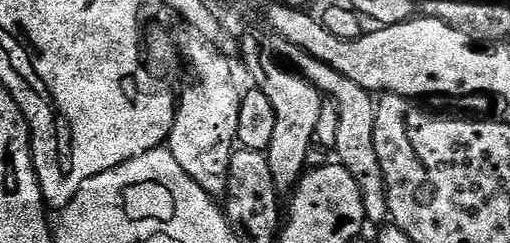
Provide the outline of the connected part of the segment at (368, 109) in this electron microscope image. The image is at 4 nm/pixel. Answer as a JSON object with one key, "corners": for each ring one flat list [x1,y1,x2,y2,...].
{"corners":[[293,49,292,68,297,70,306,81,309,81,326,98,337,104,339,111,339,135,337,136,336,160,359,183,359,191,363,195,363,211,366,222,381,223,389,217,389,204,385,198,385,180,383,167,379,163,379,155,375,155,375,115,377,107,375,97,370,90,359,87,359,83,351,83,347,75,335,71,335,67,327,67,319,59,312,57,301,49]]}

